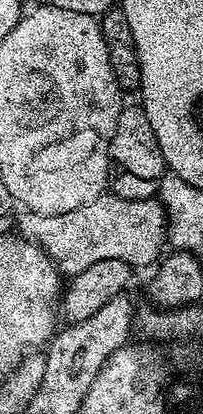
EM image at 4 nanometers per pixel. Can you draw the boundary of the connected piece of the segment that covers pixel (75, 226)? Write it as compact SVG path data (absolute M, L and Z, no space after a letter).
M107 191L103 196L93 199L93 203L77 207L77 211L65 211L65 215L23 211L18 217L18 236L40 245L63 275L85 271L85 267L98 263L100 259L121 259L132 267L154 266L164 252L163 244L166 246L169 241L167 210L163 208L162 201L150 197L125 199Z

